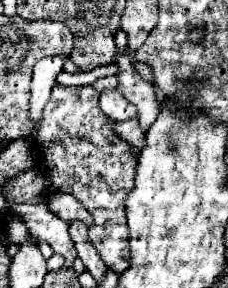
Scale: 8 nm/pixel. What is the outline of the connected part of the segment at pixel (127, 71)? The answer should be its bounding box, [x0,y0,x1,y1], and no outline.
[117,54,161,134]

